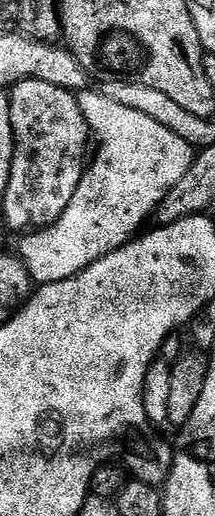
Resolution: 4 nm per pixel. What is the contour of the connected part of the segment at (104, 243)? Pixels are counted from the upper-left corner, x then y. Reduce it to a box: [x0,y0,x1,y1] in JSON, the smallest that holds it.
[19,92,194,286]

